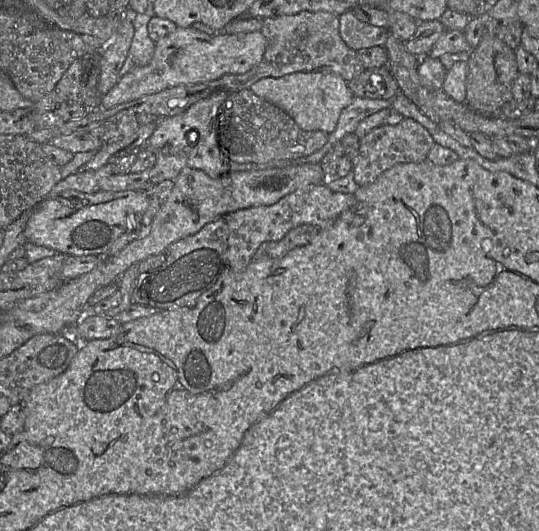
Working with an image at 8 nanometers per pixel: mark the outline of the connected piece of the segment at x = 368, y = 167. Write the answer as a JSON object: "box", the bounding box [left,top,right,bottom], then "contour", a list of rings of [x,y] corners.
{"box":[353,118,435,187],"contour":[[[405,118],[390,125],[383,124],[360,139],[360,149],[354,160],[353,174],[359,187],[373,183],[383,172],[400,163],[419,163],[426,160],[435,141],[430,132],[418,121]]]}

